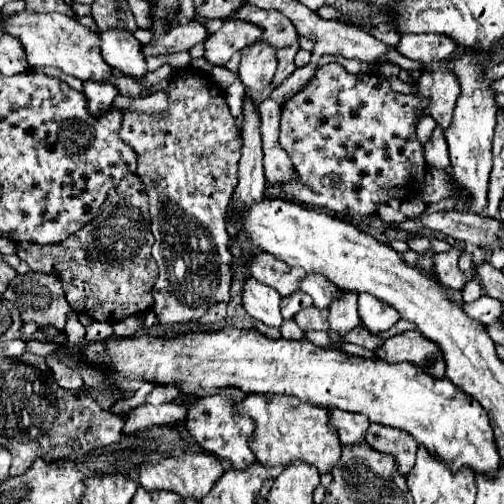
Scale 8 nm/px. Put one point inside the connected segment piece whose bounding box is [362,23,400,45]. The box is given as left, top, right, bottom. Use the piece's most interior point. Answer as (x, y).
(391, 38)

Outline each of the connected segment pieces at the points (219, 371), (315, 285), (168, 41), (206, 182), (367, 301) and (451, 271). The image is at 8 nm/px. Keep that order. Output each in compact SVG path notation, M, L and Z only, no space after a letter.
M226 327L216 333L190 333L172 339L122 337L106 345L88 345L86 363L110 365L120 377L172 383L178 389L198 391L214 387L238 387L246 393L292 395L318 407L364 413L372 423L410 433L450 469L468 467L474 473L494 477L502 467L486 411L452 381L434 379L418 365L372 361L338 349L322 349L308 339L268 339L258 331Z
M314 273L304 277L302 291L314 299L316 307L330 307L332 301L336 301L344 295L344 291L338 289L336 285L330 285L330 281L326 281L326 277L318 277Z
M196 19L188 23L180 23L174 29L170 29L162 39L152 39L148 45L144 45L146 55L160 55L160 53L178 53L178 51L190 51L196 43L204 43L210 31L198 23Z
M188 67L188 75L174 77L166 89L170 95L168 117L150 117L138 113L126 113L122 121L120 137L132 145L138 153L138 175L144 181L146 193L150 197L150 217L152 233L156 243L152 247L152 257L160 267L160 275L154 285L154 315L160 325L178 325L188 321L198 321L210 305L226 303L230 299L230 253L228 253L228 233L226 215L230 199L236 187L238 159L240 159L240 137L234 119L224 101L222 89L212 81L210 73Z
M368 293L358 295L358 313L364 327L376 335L390 329L400 319L396 309L392 309L390 305L382 303L380 299Z
M452 247L450 251L432 257L432 269L434 269L438 281L440 281L442 285L450 287L450 289L456 289L456 291L462 289L464 283L466 283L466 279L468 279L468 275L458 269L460 253L462 253L462 251L460 251L458 247Z

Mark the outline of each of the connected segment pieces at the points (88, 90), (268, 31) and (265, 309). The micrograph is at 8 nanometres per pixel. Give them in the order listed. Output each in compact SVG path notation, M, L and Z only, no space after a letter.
M84 81L84 95L88 99L88 109L94 111L94 115L102 115L112 107L118 97L118 89L112 83Z
M244 3L228 19L242 19L258 25L262 29L262 41L266 41L274 49L284 49L286 45L294 45L294 41L298 41L294 25L278 11L266 11L250 3Z
M250 277L244 283L244 293L242 293L244 309L248 311L250 317L256 321L262 321L264 325L270 327L282 327L282 315L280 315L280 301L282 297L278 295L276 289L270 289Z

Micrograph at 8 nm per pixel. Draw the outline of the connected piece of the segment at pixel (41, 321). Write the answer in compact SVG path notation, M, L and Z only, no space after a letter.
M28 271L26 275L16 275L6 287L2 297L6 297L6 301L10 301L18 309L24 323L32 321L36 325L54 325L56 329L64 329L66 319L72 311L70 303L66 301L66 295L62 293L62 283L56 277L50 277L44 273Z

